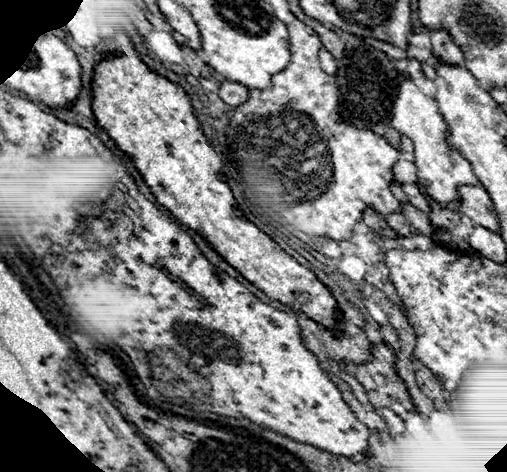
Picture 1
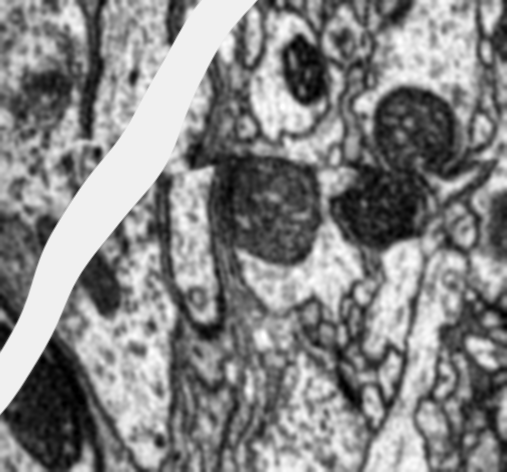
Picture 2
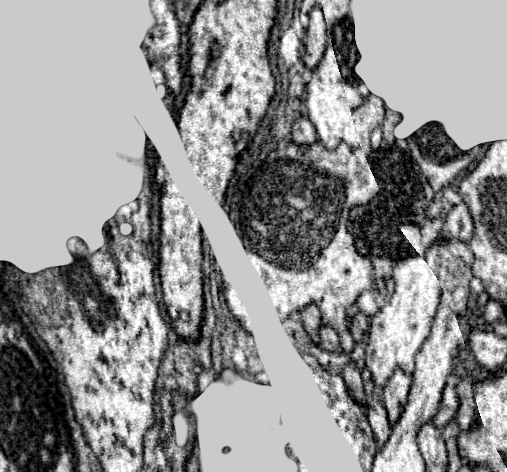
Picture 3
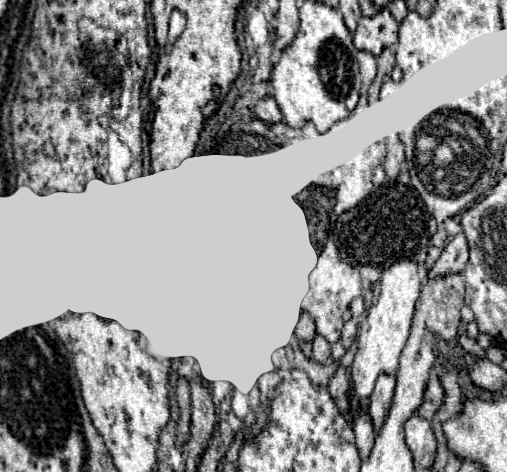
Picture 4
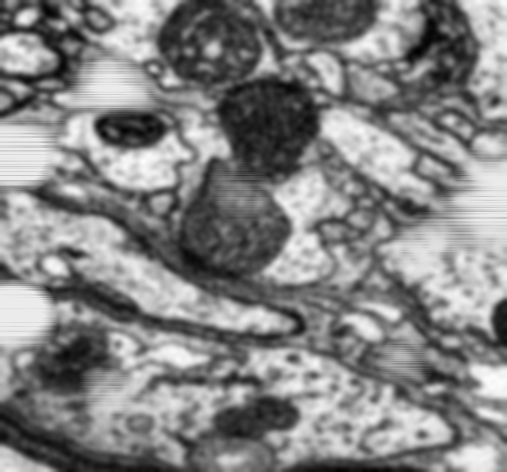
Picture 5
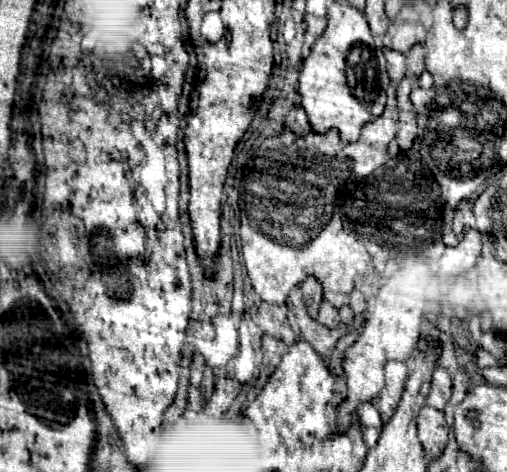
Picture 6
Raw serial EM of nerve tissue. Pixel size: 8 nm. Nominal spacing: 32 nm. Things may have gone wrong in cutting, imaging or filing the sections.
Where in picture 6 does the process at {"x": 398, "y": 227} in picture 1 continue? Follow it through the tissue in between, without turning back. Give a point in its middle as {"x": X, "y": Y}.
{"x": 328, "y": 316}

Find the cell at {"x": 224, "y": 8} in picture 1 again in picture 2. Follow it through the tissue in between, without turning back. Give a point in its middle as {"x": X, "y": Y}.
{"x": 287, "y": 94}

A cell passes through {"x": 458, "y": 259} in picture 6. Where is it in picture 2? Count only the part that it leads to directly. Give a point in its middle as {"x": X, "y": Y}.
{"x": 463, "y": 234}

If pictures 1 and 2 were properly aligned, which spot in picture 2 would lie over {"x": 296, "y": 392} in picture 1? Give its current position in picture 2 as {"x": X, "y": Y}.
{"x": 133, "y": 370}

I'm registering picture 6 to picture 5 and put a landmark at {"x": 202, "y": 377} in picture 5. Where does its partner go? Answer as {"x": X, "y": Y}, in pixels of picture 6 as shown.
{"x": 138, "y": 200}

